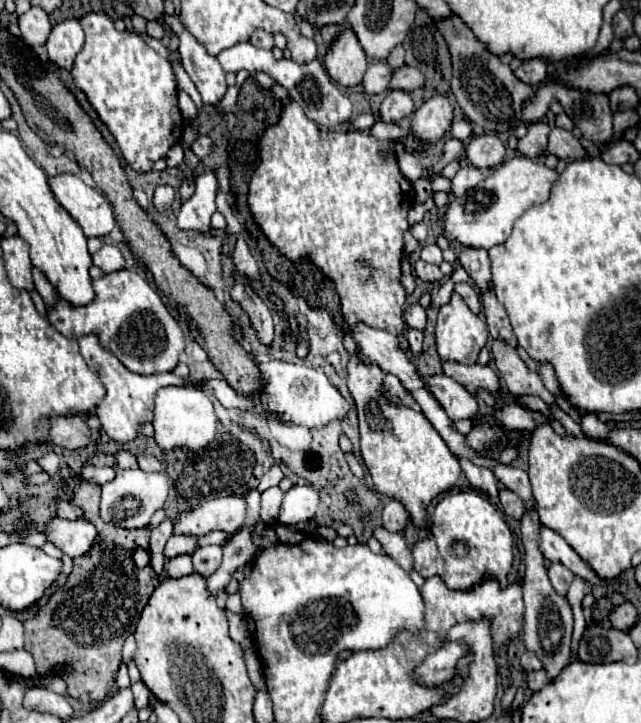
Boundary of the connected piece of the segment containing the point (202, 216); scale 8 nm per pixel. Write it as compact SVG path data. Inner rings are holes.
M206 172L198 176L194 196L182 204L182 210L178 214L178 228L208 232L210 218L216 212L214 198L216 198L216 176L212 172Z

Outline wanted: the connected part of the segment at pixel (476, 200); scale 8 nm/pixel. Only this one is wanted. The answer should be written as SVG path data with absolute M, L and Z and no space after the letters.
M516 156L502 162L490 176L486 176L478 188L472 188L466 196L454 198L444 212L444 232L448 238L460 242L466 248L484 248L490 250L496 244L502 244L510 232L512 224L524 214L524 210L546 202L550 188L556 182L558 172L546 168L542 162L534 162L526 156Z

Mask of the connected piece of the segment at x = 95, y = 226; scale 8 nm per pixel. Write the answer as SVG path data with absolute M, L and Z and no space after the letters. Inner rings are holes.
M68 172L48 176L48 186L58 204L78 222L86 238L102 238L116 226L114 212L106 196L100 190L86 186L78 176Z

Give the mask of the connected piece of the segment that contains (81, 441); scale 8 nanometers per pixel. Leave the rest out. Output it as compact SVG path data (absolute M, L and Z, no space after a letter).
M58 416L50 420L50 442L70 450L86 448L92 442L88 424L78 416Z

